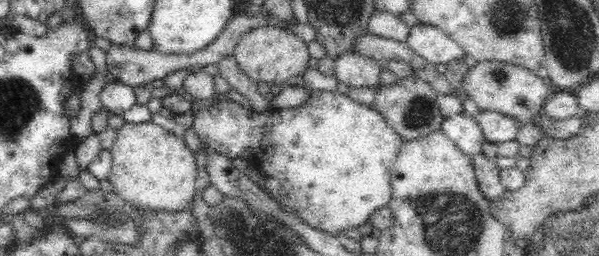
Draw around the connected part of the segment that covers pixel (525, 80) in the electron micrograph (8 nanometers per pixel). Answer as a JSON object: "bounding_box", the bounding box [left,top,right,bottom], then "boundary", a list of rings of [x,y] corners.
{"bounding_box":[463,60,550,146],"boundary":[[[483,60],[469,68],[463,77],[463,91],[481,110],[489,110],[513,117],[519,123],[516,140],[520,146],[535,146],[541,137],[545,136],[543,126],[539,124],[542,118],[542,107],[550,97],[548,81],[533,74],[528,68],[515,66],[498,60]]]}

